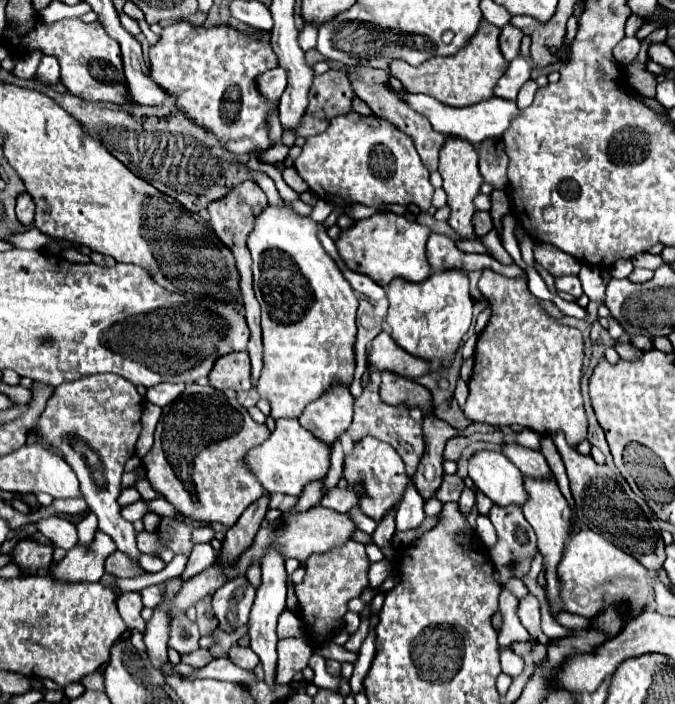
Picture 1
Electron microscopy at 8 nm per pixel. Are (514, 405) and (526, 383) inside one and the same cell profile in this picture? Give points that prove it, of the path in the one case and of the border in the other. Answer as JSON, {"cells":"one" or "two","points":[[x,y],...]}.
{"cells":"one","points":[[516,394]]}

